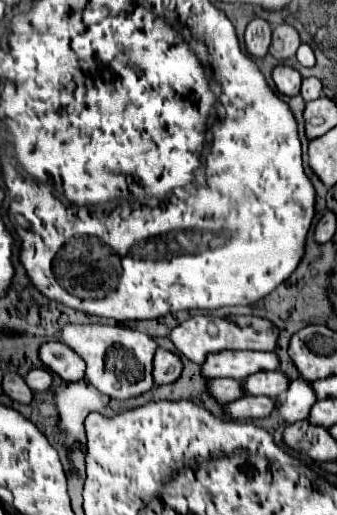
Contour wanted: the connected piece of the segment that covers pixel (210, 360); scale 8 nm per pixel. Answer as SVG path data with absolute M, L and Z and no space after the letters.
M219 351L209 353L201 365L201 375L205 379L213 377L231 377L237 381L247 379L257 371L275 371L279 361L275 353L263 351Z

